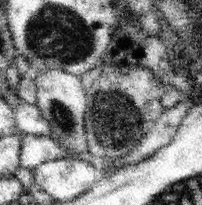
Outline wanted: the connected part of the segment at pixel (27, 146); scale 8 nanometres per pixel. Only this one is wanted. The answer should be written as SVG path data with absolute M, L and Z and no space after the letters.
M22 136L22 150L20 156L20 166L27 170L35 170L39 164L49 160L63 159L63 148L54 141L43 136Z

